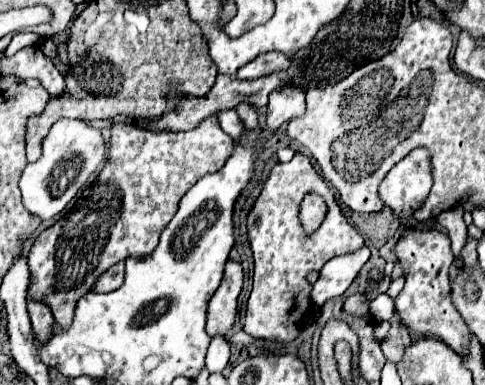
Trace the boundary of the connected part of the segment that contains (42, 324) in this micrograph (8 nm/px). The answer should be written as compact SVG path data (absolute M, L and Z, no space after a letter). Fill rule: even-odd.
M28 302L28 314L30 314L36 338L40 338L40 342L48 342L50 334L54 332L54 318L48 306L42 302Z

